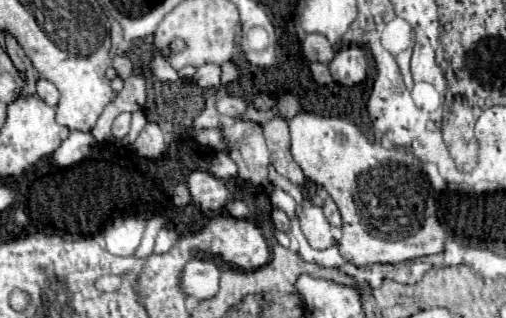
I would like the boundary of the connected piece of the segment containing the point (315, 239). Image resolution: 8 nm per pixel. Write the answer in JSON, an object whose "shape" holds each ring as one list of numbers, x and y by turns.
{"shape":[[306,201,302,205,300,227,302,227,302,233,306,235,308,243,314,249,326,249,326,247,330,247,334,243,334,237,330,233,330,223,326,221,322,207,318,207,318,205,310,203,310,201]]}

